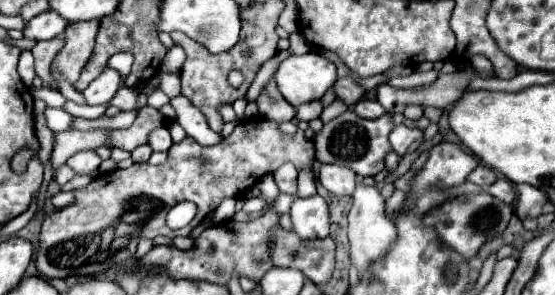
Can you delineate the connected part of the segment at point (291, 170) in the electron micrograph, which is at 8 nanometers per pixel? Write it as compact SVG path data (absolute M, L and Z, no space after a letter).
M291 163L281 165L281 167L275 171L275 183L277 183L277 187L279 187L281 193L293 195L295 189L297 189L297 169L295 169Z

